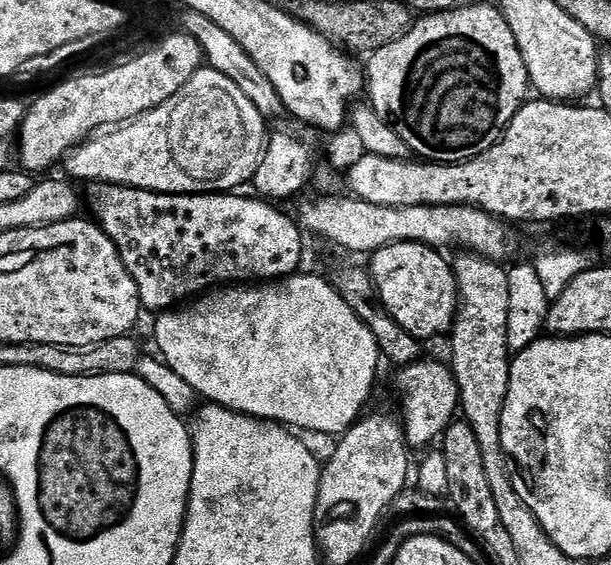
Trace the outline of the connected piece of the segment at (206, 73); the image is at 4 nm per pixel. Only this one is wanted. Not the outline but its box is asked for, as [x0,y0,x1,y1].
[64,66,267,194]

